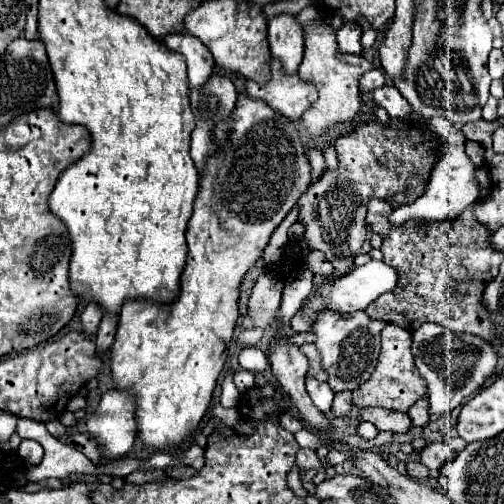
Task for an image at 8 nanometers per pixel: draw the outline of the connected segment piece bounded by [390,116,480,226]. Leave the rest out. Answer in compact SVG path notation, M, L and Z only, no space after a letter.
M434 116L428 120L428 128L432 130L438 140L442 140L446 144L446 151L440 156L440 160L436 162L430 180L426 184L426 192L420 196L418 202L410 204L410 206L400 206L392 212L390 216L390 224L394 226L402 226L408 220L430 220L430 222L442 222L442 220L454 220L462 210L466 210L468 206L472 206L478 200L480 188L478 188L478 180L476 180L476 170L480 168L478 164L474 164L466 152L464 152L464 140L458 130L451 122L442 116Z

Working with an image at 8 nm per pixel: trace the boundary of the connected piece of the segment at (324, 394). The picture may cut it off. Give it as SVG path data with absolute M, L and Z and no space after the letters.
M306 376L306 392L310 394L314 406L320 412L330 412L332 408L332 400L334 400L334 392L330 390L330 386L326 382L318 382L314 380L314 376Z

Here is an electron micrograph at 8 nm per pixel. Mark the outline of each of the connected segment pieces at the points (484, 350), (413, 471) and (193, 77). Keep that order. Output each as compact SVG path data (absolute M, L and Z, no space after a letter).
M422 324L412 334L412 354L416 358L416 368L428 384L428 402L430 402L430 418L438 420L442 414L452 412L462 406L466 398L478 394L484 382L494 374L498 362L498 350L492 342L484 338L476 338L472 334L456 334L440 324Z
M408 462L406 464L406 470L408 470L408 476L414 478L414 480L428 478L428 468L422 462Z
M186 32L170 34L164 36L164 44L170 50L186 56L190 86L202 86L214 72L214 58L210 56L210 50L200 40L196 40L196 36L190 36Z

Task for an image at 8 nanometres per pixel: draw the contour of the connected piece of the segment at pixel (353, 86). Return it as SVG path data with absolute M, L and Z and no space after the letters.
M324 20L308 22L304 38L306 38L306 50L304 50L304 60L298 68L298 74L302 80L314 82L314 86L318 88L318 100L306 110L302 120L310 134L310 144L324 148L326 146L326 138L324 138L326 128L334 126L334 124L348 124L361 109L362 101L358 80L362 78L362 72L372 70L372 64L364 56L338 52L336 30L330 28Z

